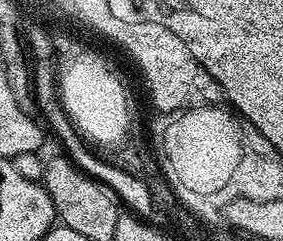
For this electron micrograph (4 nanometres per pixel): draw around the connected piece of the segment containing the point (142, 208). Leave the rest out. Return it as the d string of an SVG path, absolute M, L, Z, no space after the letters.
M47 54L44 56L37 56L34 63L34 89L36 91L36 97L40 105L40 109L44 115L43 120L45 124L50 125L51 129L56 131L59 139L62 141L66 150L65 154L69 157L69 160L75 162L77 168L80 168L97 181L103 182L104 185L111 187L115 191L117 197L121 202L129 209L135 216L142 219L151 218L152 213L152 195L149 191L151 189L149 184L141 177L132 176L124 171L108 168L104 160L100 158L96 153L92 151L89 144L80 142L78 135L72 131L71 126L67 122L67 118L64 118L64 114L60 113L59 105L56 105L55 88L52 86L52 58Z

